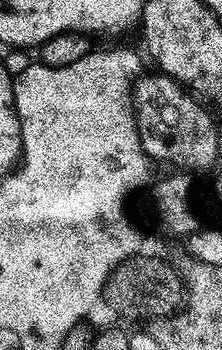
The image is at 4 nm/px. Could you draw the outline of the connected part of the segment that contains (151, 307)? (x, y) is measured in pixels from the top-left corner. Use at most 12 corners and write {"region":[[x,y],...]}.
{"region":[[140,254],[111,271],[102,299],[127,320],[174,317],[185,280]]}

